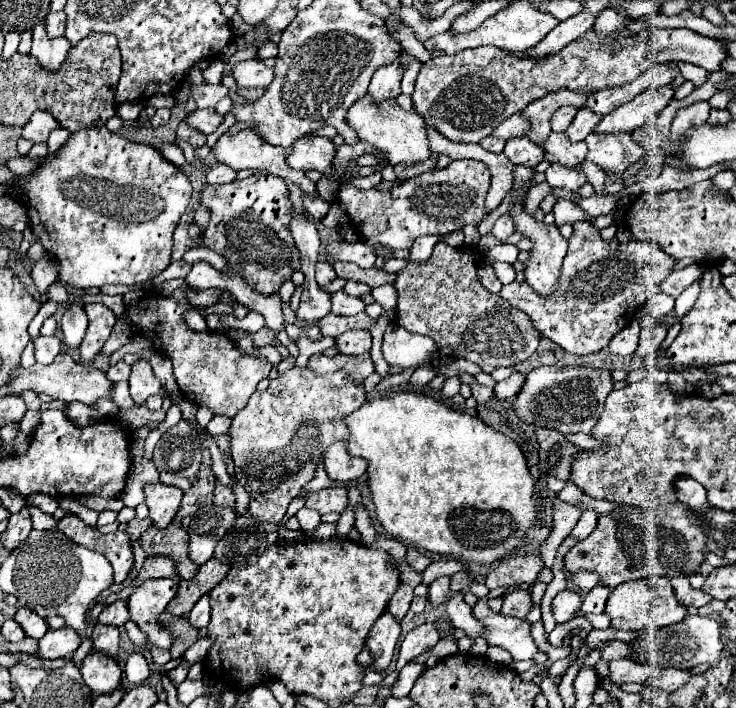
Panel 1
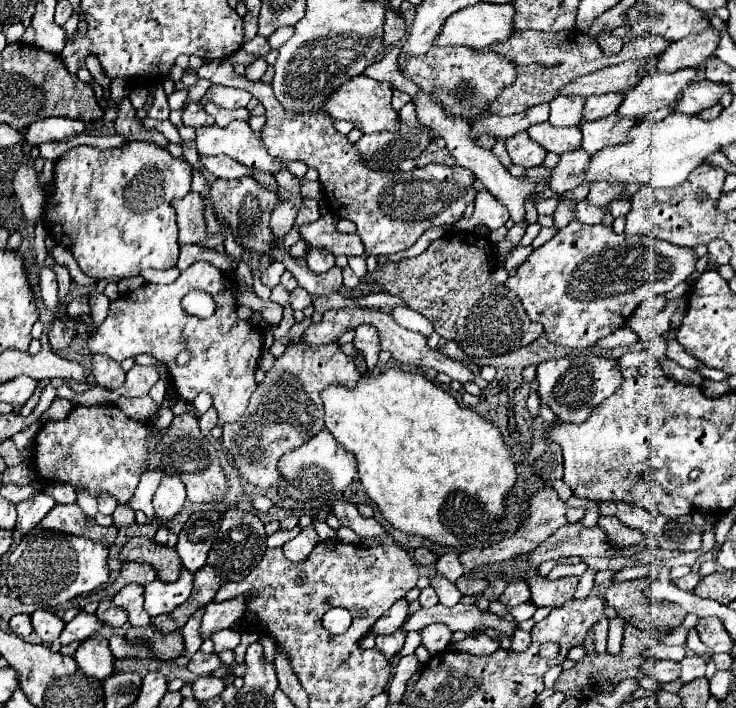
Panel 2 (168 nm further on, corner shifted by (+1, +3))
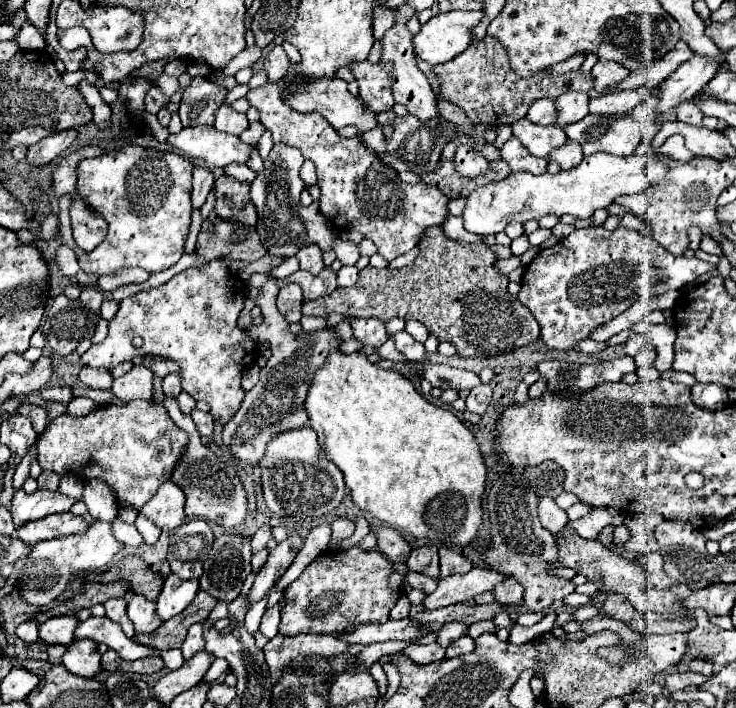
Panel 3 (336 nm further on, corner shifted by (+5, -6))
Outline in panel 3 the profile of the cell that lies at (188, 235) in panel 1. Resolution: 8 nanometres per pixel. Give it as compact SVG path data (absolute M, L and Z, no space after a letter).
M197 166L197 168L193 170L193 192L191 192L193 210L199 210L199 208L205 204L207 194L209 194L211 188L213 188L213 182L215 182L215 178L213 178L211 170L201 168L201 166Z

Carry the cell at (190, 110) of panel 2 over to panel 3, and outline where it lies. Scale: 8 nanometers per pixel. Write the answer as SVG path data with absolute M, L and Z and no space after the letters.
M195 76L191 84L185 88L179 116L185 128L189 126L213 126L213 112L223 104L227 90L209 82L207 78Z

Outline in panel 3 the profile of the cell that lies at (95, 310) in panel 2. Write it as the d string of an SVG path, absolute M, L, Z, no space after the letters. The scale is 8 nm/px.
M83 288L79 300L83 302L83 306L87 306L87 310L97 310L99 312L101 302L103 302L103 294L95 288Z

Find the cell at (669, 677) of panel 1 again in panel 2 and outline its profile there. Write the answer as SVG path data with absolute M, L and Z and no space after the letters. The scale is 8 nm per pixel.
M689 655L689 657L685 657L681 661L681 681L689 683L693 679L705 677L705 667L707 667L705 657L701 657L701 655Z

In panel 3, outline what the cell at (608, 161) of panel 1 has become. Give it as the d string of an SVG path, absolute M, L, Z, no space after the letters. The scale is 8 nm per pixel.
M649 94L639 106L635 106L631 112L627 112L623 118L609 118L609 116L597 116L597 114L587 114L583 120L563 128L567 138L573 142L579 142L583 148L585 156L591 156L595 152L607 152L607 154L617 154L617 156L629 156L635 152L639 140L643 138L643 128L647 126L647 132L655 128L655 106L657 98L655 94Z

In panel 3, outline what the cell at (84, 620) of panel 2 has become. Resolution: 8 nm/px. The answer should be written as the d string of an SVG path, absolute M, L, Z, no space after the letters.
M91 616L85 622L79 622L79 626L75 628L75 640L81 640L81 638L89 638L97 644L107 644L117 654L121 654L121 658L125 658L125 660L139 660L145 656L159 654L159 650L141 646L141 644L133 642L131 638L127 638L123 634L121 626L113 620L109 620L107 616L103 616L103 618Z

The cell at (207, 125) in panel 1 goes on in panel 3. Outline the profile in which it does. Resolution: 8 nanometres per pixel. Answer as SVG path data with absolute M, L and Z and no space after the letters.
M221 106L215 112L215 128L225 132L225 134L239 136L247 126L249 126L249 122L247 122L245 114L235 112L231 106Z

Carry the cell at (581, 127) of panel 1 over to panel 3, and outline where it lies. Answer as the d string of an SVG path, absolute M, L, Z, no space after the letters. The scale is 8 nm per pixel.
M641 86L635 90L621 90L621 92L611 92L599 98L591 98L589 108L591 114L607 114L607 116L623 116L631 108L635 108L641 100L649 96L649 88Z

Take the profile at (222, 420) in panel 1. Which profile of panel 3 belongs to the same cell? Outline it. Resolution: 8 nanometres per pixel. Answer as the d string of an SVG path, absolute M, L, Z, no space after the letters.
M193 410L191 412L191 418L193 422L197 424L197 430L201 436L211 436L213 434L213 416L209 412L199 412L199 410Z

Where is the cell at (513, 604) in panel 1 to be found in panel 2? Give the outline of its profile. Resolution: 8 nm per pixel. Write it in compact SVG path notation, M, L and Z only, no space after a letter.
M519 579L519 581L509 581L505 591L501 593L499 601L505 605L505 607L515 607L515 605L521 605L521 603L527 603L531 597L529 593L529 585Z

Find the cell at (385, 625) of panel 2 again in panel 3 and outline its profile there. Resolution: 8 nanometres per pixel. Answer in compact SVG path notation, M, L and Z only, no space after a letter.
M403 594L401 598L399 598L399 602L393 606L393 610L391 610L391 620L401 620L401 618L407 618L409 616L409 610L411 610L411 604L409 604L409 598Z

